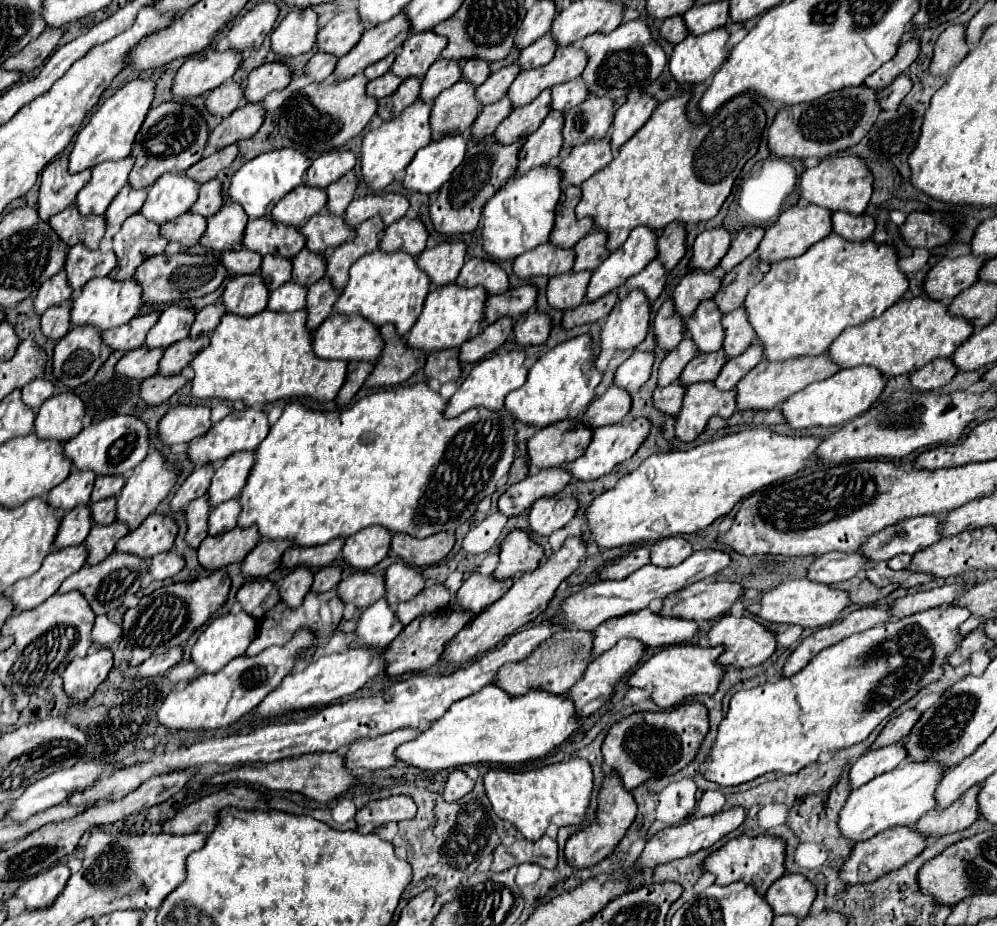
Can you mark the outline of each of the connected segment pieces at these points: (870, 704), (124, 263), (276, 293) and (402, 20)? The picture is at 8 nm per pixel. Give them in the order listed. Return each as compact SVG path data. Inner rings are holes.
M940 606L904 620L884 622L862 634L854 634L814 656L804 670L792 678L766 682L762 686L740 690L730 700L730 710L720 722L716 742L708 754L708 766L702 776L718 786L738 786L768 772L796 774L820 752L848 748L864 738L898 706L916 696L920 688L942 676L942 664L960 646L958 626L968 620L966 608Z
M142 214L128 216L120 232L114 236L114 252L118 256L118 266L110 272L110 276L114 280L132 278L136 268L146 258L162 254L166 246L168 238L160 236L160 224L144 218Z
M296 282L282 284L280 288L272 290L268 308L276 310L276 312L296 312L306 306L306 292L308 292L308 288L300 286Z
M398 12L392 20L384 24L376 24L368 28L360 38L360 42L346 56L340 58L340 64L336 64L334 78L348 78L362 72L370 64L382 60L398 46L402 46L402 42L408 36L410 36L410 22L404 12Z

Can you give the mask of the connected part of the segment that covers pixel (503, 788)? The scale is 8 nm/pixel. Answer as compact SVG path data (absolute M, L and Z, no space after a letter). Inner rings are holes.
M572 758L530 772L490 770L484 774L484 786L496 816L512 822L526 840L536 842L544 836L550 824L560 828L584 822L592 794L592 768L586 760Z

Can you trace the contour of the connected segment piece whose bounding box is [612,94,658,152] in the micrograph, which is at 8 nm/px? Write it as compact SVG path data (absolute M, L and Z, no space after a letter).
M642 94L636 102L628 100L616 110L614 124L612 124L612 148L614 152L628 140L632 134L636 134L644 122L650 118L652 110L658 106L658 100L650 94Z

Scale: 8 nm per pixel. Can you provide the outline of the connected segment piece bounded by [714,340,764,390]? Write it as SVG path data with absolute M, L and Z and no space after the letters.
M754 340L746 352L742 352L740 356L734 356L726 362L726 366L722 368L720 376L714 380L716 388L720 390L732 390L736 388L736 384L742 380L744 374L748 374L760 360L764 358L764 348L760 344L760 340Z

